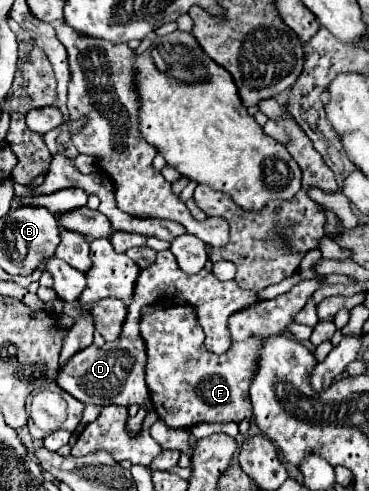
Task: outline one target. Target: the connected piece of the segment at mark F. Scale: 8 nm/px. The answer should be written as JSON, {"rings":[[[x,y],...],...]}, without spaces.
{"rings":[[[343,274],[325,276],[323,282],[303,280],[283,296],[261,300],[253,306],[247,306],[245,310],[235,312],[231,316],[233,346],[227,354],[221,356],[205,352],[205,334],[197,320],[195,308],[183,304],[143,314],[139,332],[147,350],[145,382],[151,394],[153,410],[171,428],[191,428],[201,422],[239,422],[243,418],[251,418],[253,410],[249,400],[249,384],[255,374],[261,340],[285,332],[293,322],[293,316],[305,306],[309,296],[319,286],[353,282],[353,278]]]}

